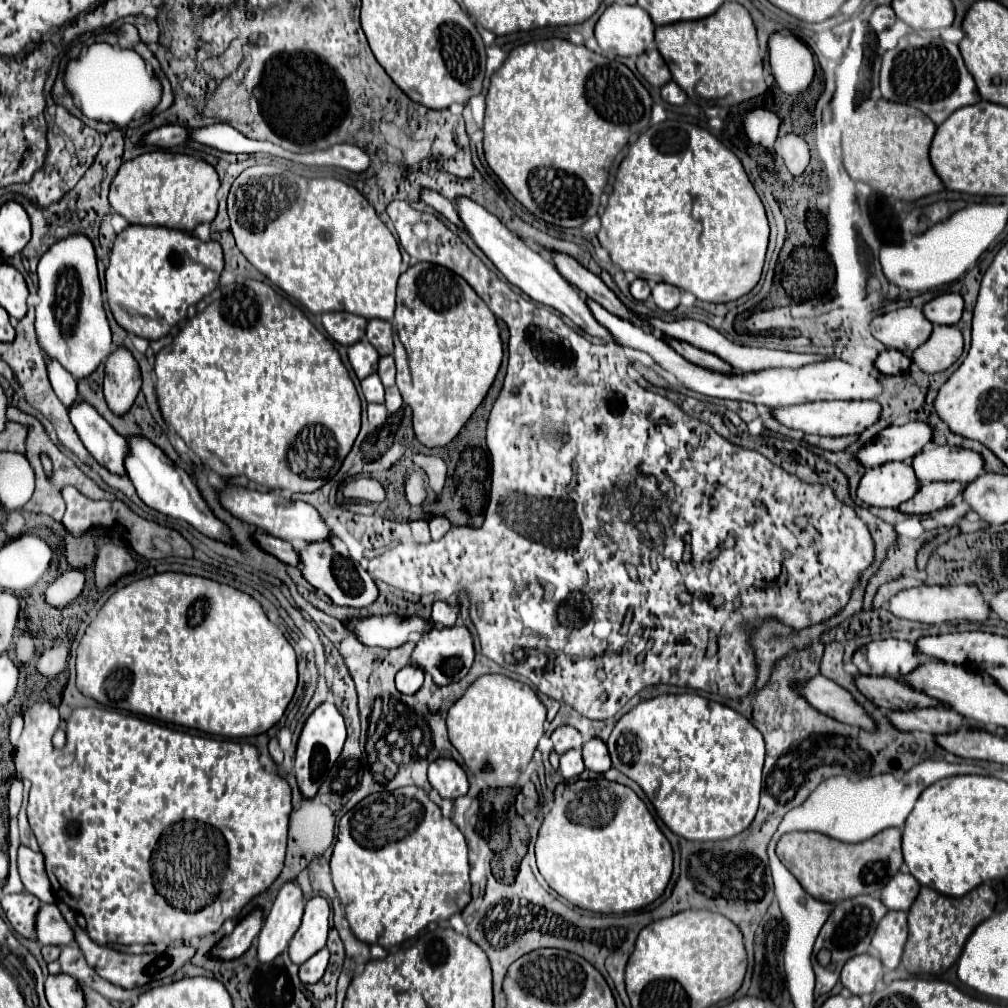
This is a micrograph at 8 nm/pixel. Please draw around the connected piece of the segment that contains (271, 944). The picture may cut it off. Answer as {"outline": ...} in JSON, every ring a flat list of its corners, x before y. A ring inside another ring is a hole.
{"outline":[[294,881,284,883,258,935,258,959,262,963,270,963,288,947,290,939,300,927,302,913,304,895,300,885]]}

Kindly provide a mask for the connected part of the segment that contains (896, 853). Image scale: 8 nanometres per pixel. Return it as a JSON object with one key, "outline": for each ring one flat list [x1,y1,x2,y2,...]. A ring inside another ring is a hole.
{"outline":[[890,827,868,841,862,843,842,843,828,835,814,831,794,831,786,833,776,847,780,861,786,869,798,879,798,883,814,897,826,903,836,903,844,899,852,899,858,895,880,893,882,887,894,877,904,859,902,859,902,831],[862,873,862,881,860,881]]}

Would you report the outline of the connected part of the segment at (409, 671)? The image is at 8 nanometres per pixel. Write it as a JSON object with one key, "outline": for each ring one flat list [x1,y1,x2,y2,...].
{"outline":[[406,665,396,673,396,689,402,695,414,695,424,683,422,669,414,669,412,665]]}

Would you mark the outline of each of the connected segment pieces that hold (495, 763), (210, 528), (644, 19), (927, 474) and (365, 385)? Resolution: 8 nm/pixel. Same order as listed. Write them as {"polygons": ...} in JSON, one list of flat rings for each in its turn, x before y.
{"polygons":[[[482,675,450,707,448,719,446,719,450,743,462,755,466,767,474,773,474,777,486,781,486,785,492,789,514,787,518,783,518,777,528,767,528,763,538,747,538,741,544,735,544,729,542,729,544,721,546,721,546,707,540,703,536,693,528,685,518,683,514,679,508,679,504,675]],[[128,435,126,443,128,443,128,453,124,457,126,475,132,481,132,485,136,487,138,497,150,509,156,509,168,517,182,519,208,537,218,537,224,543,232,541,232,537,228,533,224,533,224,523,218,521,214,517,214,513,208,509,208,505,200,497,194,481,190,479,190,475,184,469,174,465,174,461,160,447,156,447,150,439,146,439,142,435]],[[610,5,596,23,596,39,604,51,612,51,620,57,642,55,654,45,654,23,640,5]],[[926,445,914,459,914,471,918,471,918,481,958,481,962,485,972,483,982,471,982,455,972,449,962,449,954,445]],[[372,373,366,379,362,379,360,385,362,385,362,393,368,403,384,403,384,385,378,373]]]}

